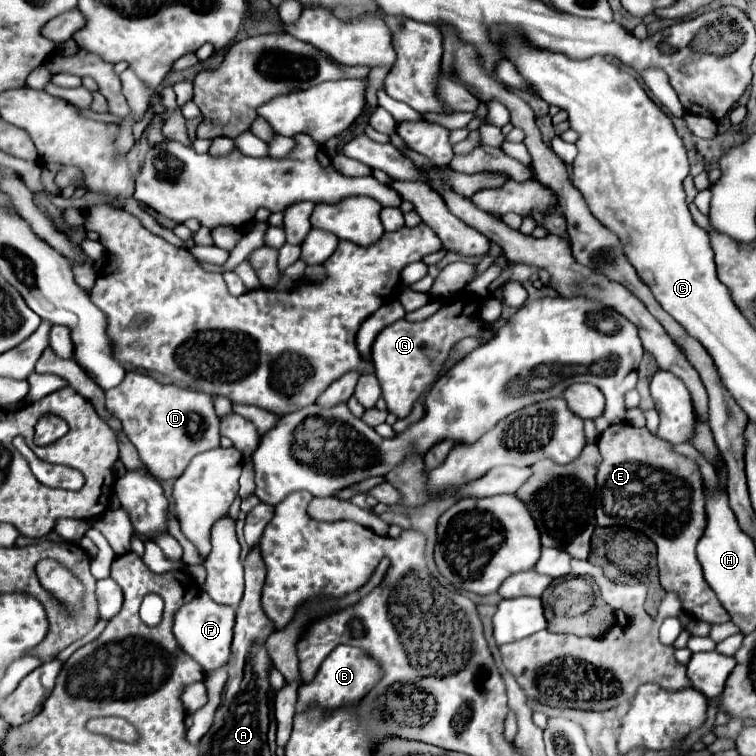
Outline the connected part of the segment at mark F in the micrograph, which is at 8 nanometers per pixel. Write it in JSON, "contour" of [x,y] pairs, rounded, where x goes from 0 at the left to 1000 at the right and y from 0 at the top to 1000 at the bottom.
{"contour":[[[265,784],[251,798],[241,800],[241,806],[235,806],[235,811],[230,813],[233,848],[254,872],[259,872],[270,882],[272,890],[288,885],[302,874],[304,853],[307,853],[307,829],[310,829],[307,803],[283,798],[272,784]]]}

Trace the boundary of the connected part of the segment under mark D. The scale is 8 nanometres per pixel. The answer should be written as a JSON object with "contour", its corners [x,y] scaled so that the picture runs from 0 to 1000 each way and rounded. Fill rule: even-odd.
{"contour":[[[172,491],[156,512],[140,517],[140,538],[148,549],[159,552],[164,573],[209,636],[238,631],[257,602],[291,589],[291,557],[283,546],[280,525],[272,520],[212,509],[196,496]]]}

